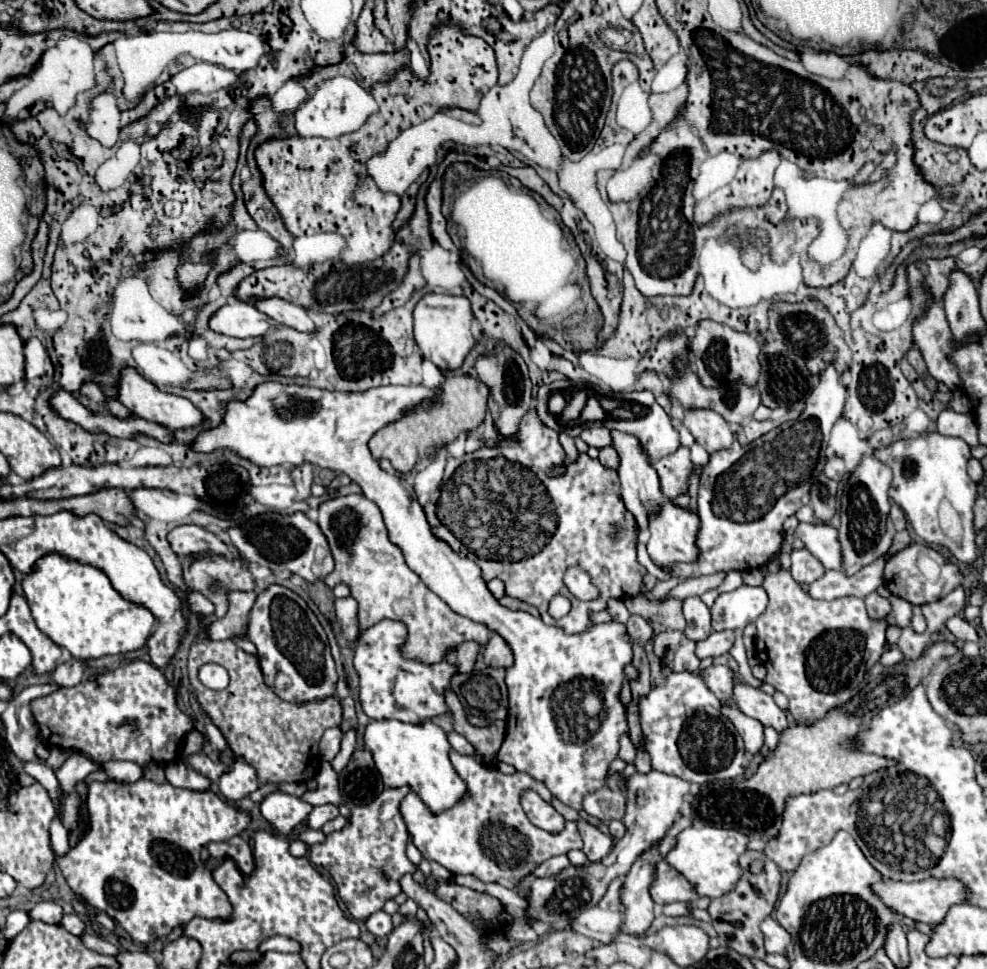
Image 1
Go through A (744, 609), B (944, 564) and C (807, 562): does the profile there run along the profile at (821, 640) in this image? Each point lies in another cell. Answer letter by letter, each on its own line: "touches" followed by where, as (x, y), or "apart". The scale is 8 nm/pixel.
A: touches (767, 602)
B: touches (902, 598)
C: touches (795, 580)

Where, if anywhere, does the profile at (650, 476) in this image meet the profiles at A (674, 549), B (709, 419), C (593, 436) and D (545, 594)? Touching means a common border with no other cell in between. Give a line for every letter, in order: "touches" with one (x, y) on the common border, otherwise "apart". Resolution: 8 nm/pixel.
A: touches (654, 511)
B: apart
C: touches (611, 437)
D: touches (623, 500)

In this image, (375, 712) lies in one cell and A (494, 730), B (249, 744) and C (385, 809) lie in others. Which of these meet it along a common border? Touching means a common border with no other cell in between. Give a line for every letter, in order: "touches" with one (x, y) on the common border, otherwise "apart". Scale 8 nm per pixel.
A: touches (445, 700)
B: apart
C: apart

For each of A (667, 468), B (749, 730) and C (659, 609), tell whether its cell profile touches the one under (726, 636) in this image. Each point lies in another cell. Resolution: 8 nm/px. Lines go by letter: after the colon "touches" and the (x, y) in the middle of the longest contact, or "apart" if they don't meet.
A: apart
B: apart
C: apart

